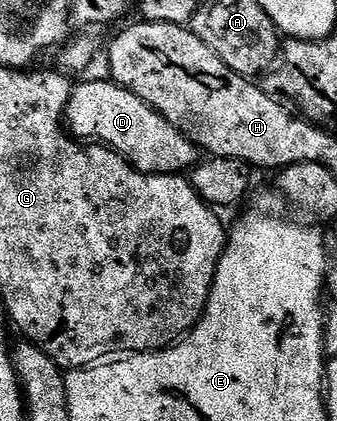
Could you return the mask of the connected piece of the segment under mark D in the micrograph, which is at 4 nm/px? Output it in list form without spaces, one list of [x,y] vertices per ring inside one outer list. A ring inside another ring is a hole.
[[[110,78],[104,80],[87,80],[84,84],[76,83],[71,89],[71,97],[67,103],[65,124],[72,137],[83,142],[102,144],[105,148],[112,148],[118,156],[124,156],[138,172],[145,172],[148,176],[174,176],[186,173],[197,163],[197,149],[181,130],[177,130],[157,110],[153,110],[141,98]]]

